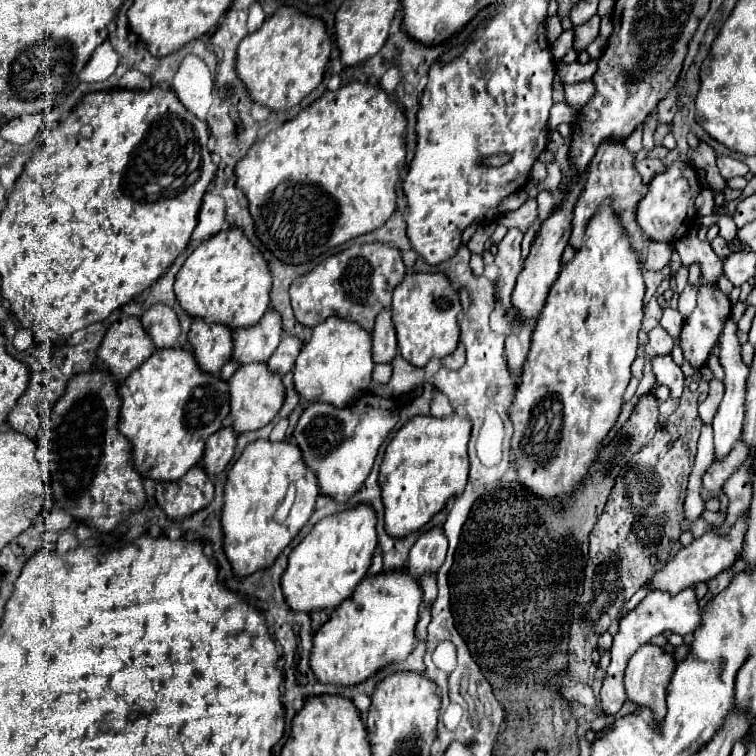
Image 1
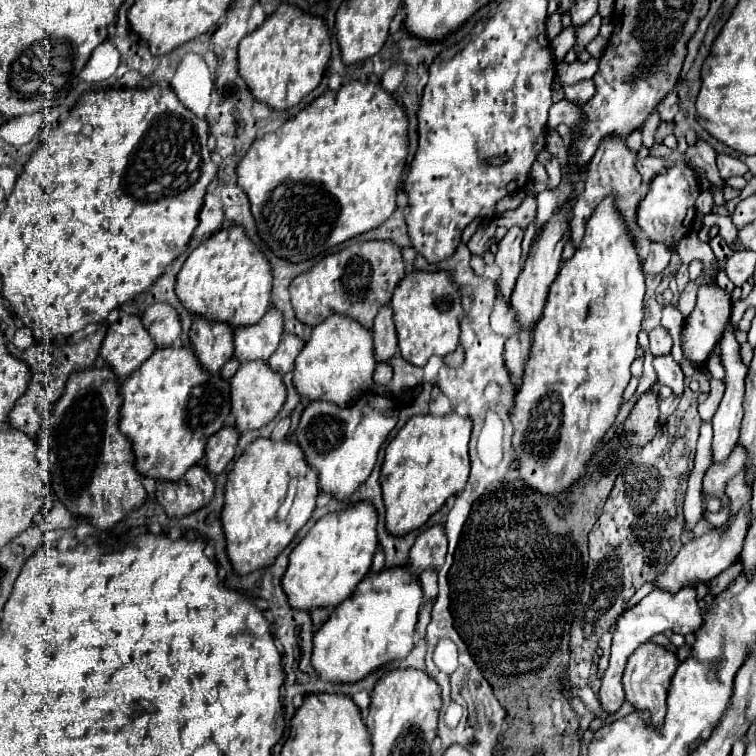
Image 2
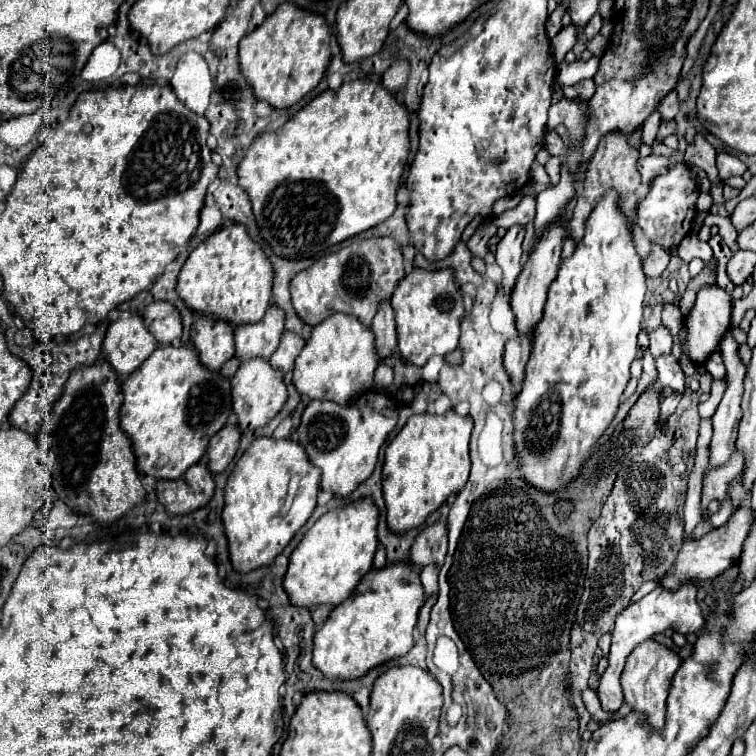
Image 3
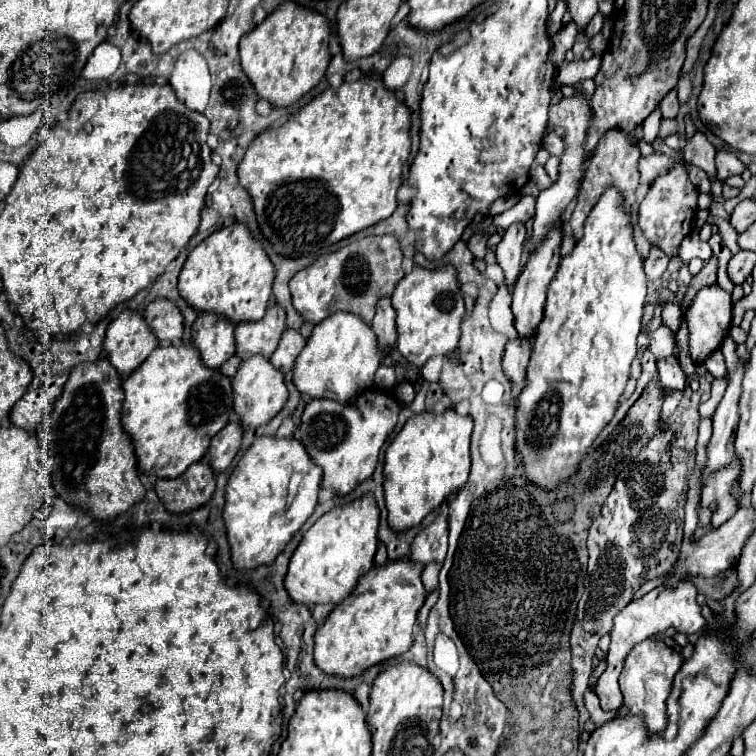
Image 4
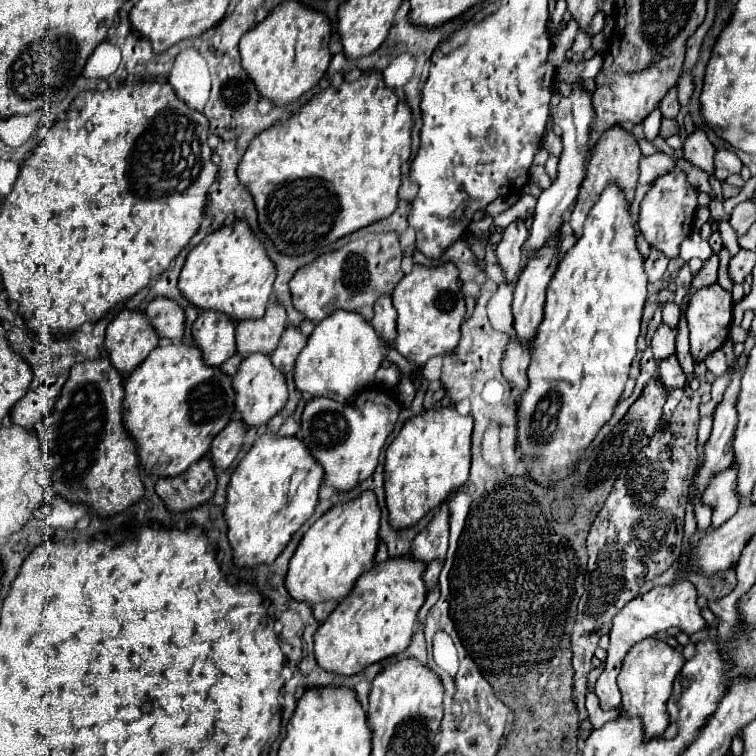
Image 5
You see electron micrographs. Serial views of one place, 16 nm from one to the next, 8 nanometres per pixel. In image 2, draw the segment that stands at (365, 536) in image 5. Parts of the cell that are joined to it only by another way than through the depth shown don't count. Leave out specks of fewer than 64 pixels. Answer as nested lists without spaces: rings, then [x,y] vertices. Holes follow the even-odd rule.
[[[360,500],[340,512],[322,516],[292,550],[288,570],[282,578],[282,588],[294,608],[338,606],[346,600],[356,584],[370,572],[376,552],[378,512],[370,500]]]

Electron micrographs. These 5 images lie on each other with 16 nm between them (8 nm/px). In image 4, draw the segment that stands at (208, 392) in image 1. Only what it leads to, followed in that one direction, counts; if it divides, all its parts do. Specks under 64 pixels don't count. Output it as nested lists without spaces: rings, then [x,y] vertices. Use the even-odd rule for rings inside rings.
[[[162,344],[122,384],[122,426],[136,444],[140,470],[156,478],[174,478],[206,456],[212,436],[232,416],[232,378],[208,368],[200,352],[186,344]]]

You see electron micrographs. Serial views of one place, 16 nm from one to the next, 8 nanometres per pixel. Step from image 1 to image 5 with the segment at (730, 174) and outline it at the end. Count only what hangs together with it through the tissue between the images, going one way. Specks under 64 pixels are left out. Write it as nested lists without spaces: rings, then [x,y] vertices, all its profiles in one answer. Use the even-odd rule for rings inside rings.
[[[726,148],[716,150],[714,154],[714,178],[716,180],[726,180],[730,174],[738,174],[742,168],[740,158]]]

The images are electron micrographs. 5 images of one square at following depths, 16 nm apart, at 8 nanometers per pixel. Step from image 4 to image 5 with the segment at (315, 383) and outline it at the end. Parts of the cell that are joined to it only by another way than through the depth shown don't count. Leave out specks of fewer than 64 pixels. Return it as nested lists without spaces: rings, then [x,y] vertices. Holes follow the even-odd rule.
[[[336,310],[328,318],[316,324],[314,332],[308,338],[308,344],[300,352],[300,360],[296,360],[294,380],[298,390],[308,392],[312,396],[328,396],[332,400],[348,402],[356,392],[364,386],[372,384],[376,372],[384,360],[390,360],[402,371],[403,376],[397,387],[398,401],[409,407],[416,395],[416,388],[409,376],[412,364],[406,362],[394,348],[394,344],[384,344],[382,336],[374,330],[374,326],[364,320],[364,316],[356,312]]]

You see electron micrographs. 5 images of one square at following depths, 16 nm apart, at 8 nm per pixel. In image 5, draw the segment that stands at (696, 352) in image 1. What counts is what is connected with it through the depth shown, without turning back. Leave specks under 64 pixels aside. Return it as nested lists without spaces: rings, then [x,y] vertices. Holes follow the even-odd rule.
[[[712,284],[694,292],[686,308],[686,320],[688,320],[688,330],[690,330],[690,354],[696,362],[702,362],[708,354],[722,348],[730,336],[730,324],[732,324],[730,292],[724,290],[720,284]]]

